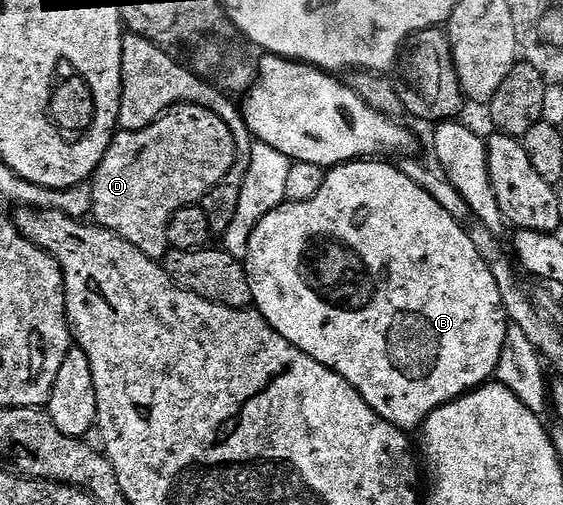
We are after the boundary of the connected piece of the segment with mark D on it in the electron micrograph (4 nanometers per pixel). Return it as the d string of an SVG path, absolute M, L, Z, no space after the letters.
M171 108L163 110L138 130L114 130L106 135L102 150L82 181L82 214L85 225L103 230L108 236L120 240L132 252L149 259L159 253L162 241L162 225L173 210L193 207L232 161L230 149L216 124L195 110Z

